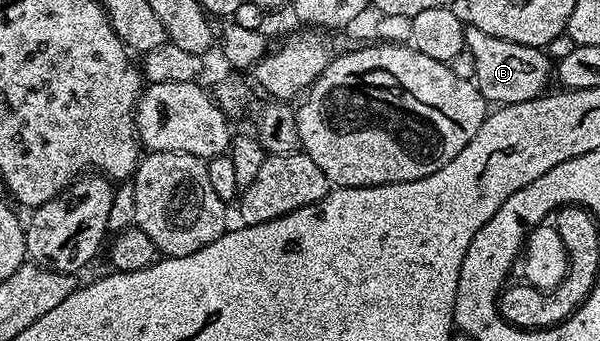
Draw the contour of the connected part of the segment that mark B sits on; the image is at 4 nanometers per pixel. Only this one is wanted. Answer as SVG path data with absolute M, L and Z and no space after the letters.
M468 25L465 30L465 49L473 56L474 84L489 104L512 106L525 100L542 98L547 86L553 82L553 58L546 49L537 46L522 46L513 40L501 40Z

